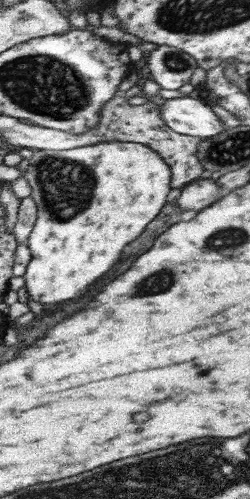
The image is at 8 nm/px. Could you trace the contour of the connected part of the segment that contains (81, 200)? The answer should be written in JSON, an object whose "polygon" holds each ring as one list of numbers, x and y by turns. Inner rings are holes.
{"polygon":[[109,141,65,152,35,150,24,176,38,205,38,220,28,243,32,261,24,276,25,288,31,300,43,305,63,305,62,301,77,301,89,293,103,275,121,263,125,247,157,219,161,209,171,208,167,202,172,188,171,167,155,149,143,143]]}

